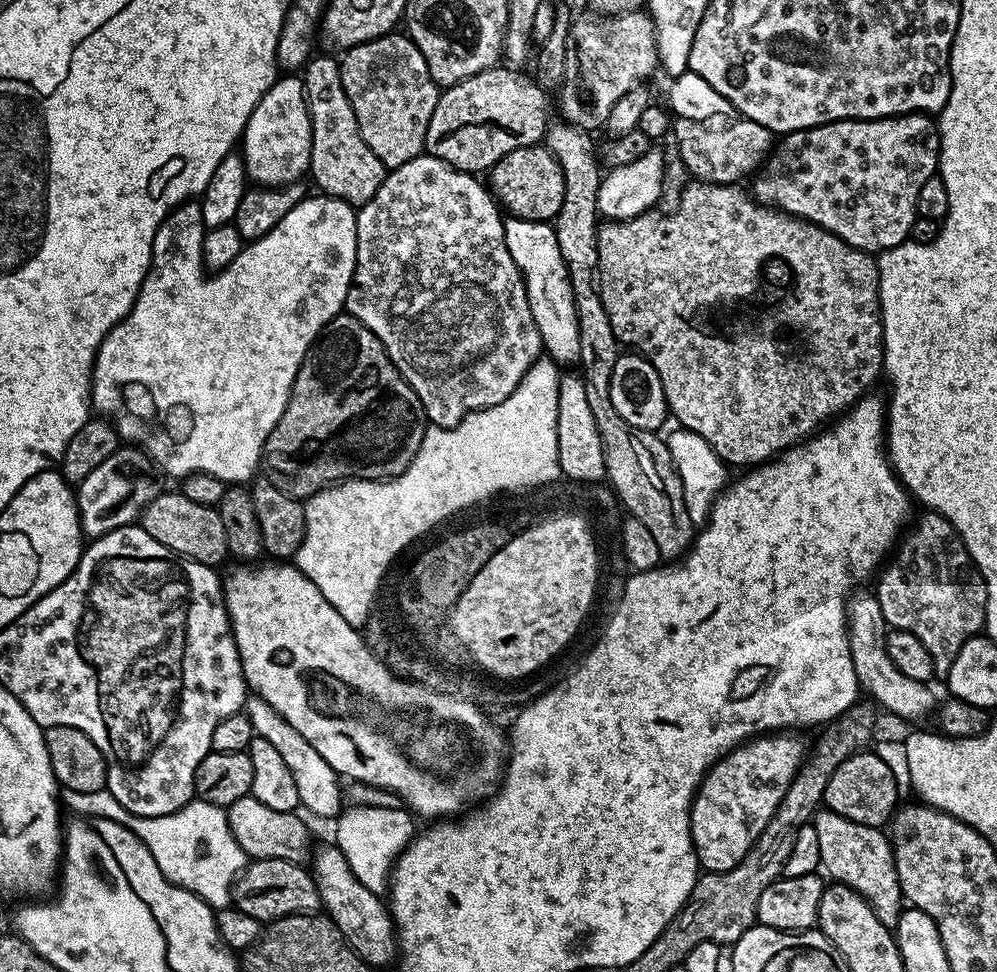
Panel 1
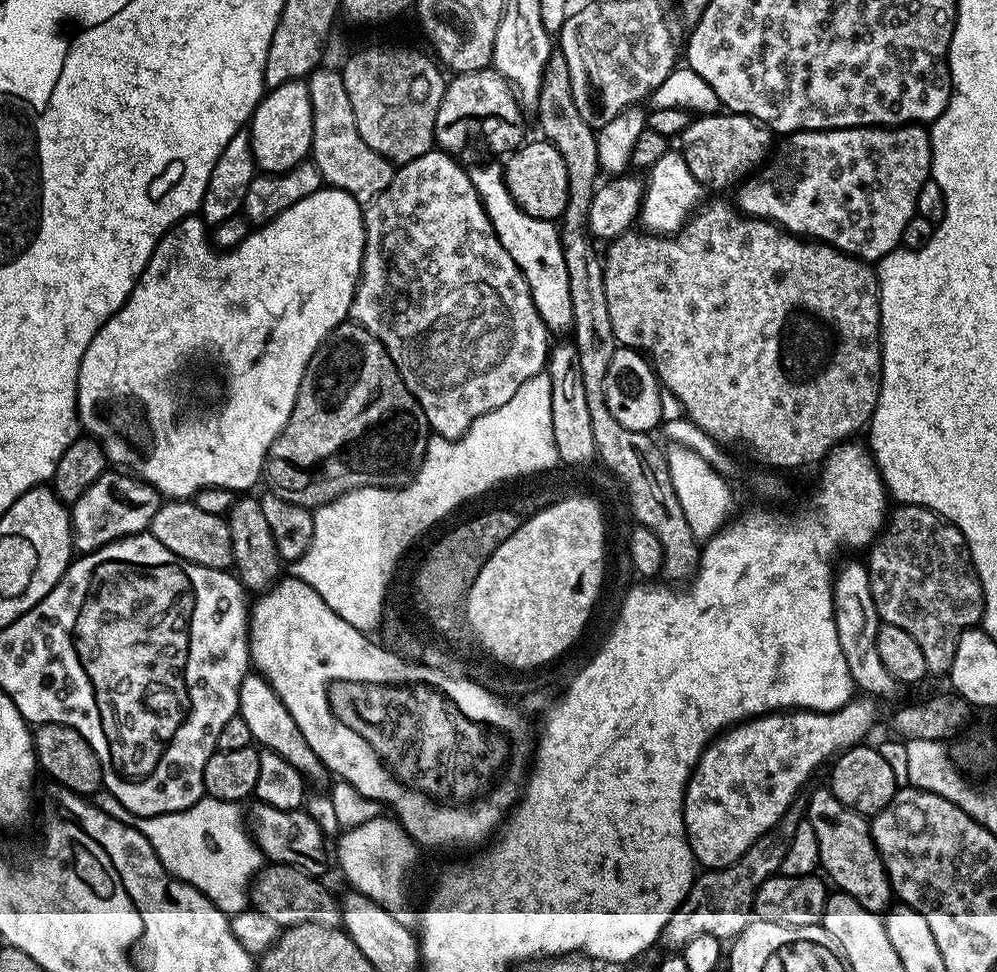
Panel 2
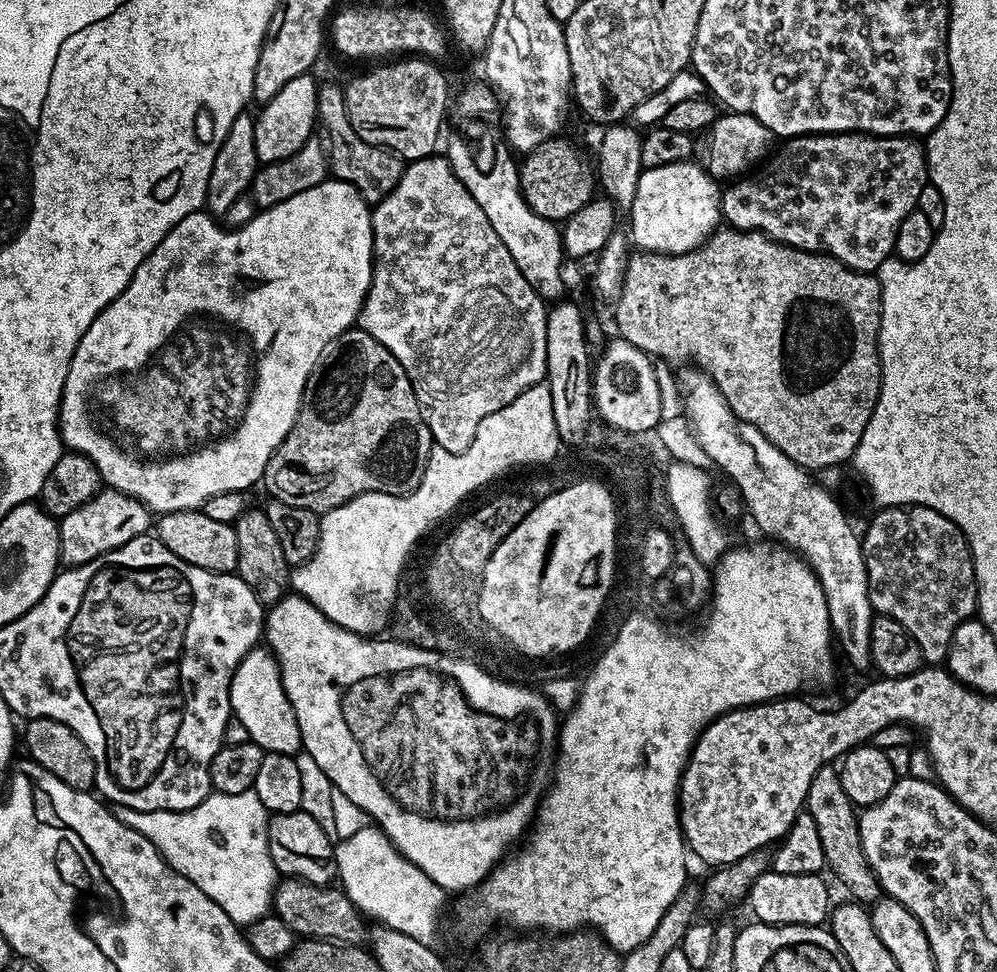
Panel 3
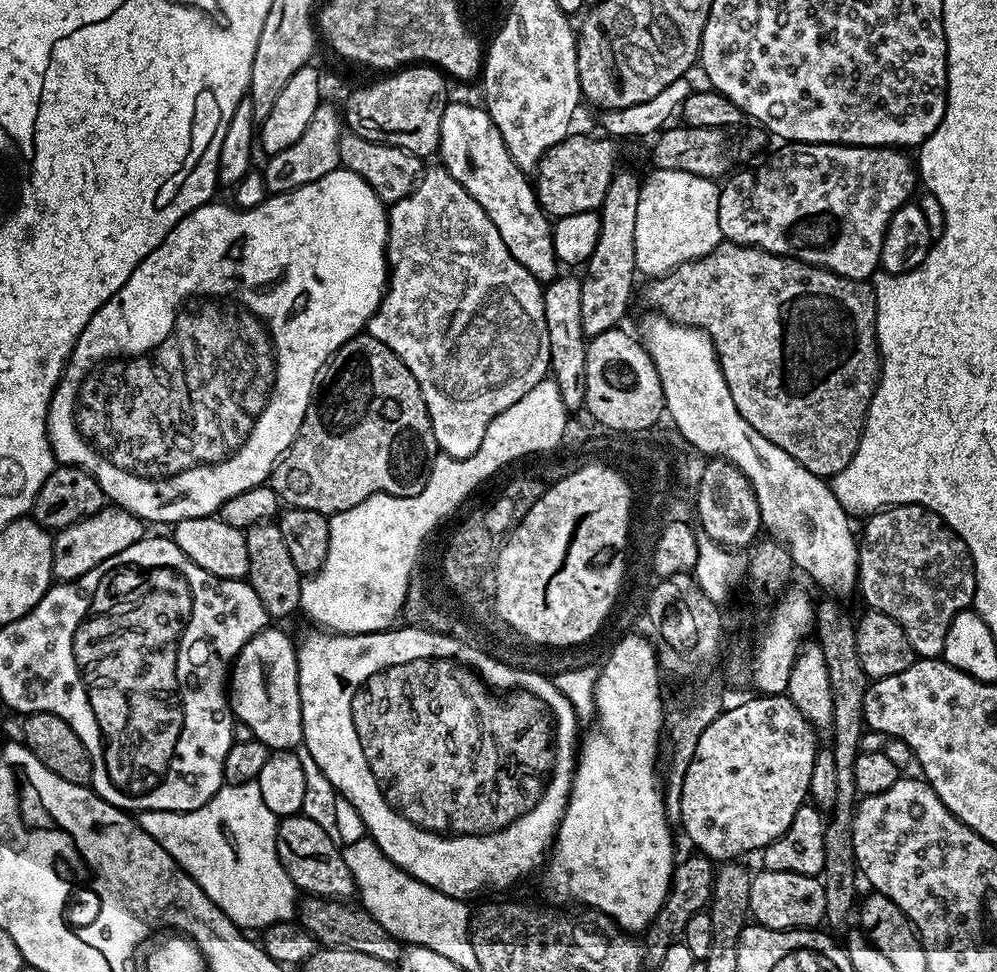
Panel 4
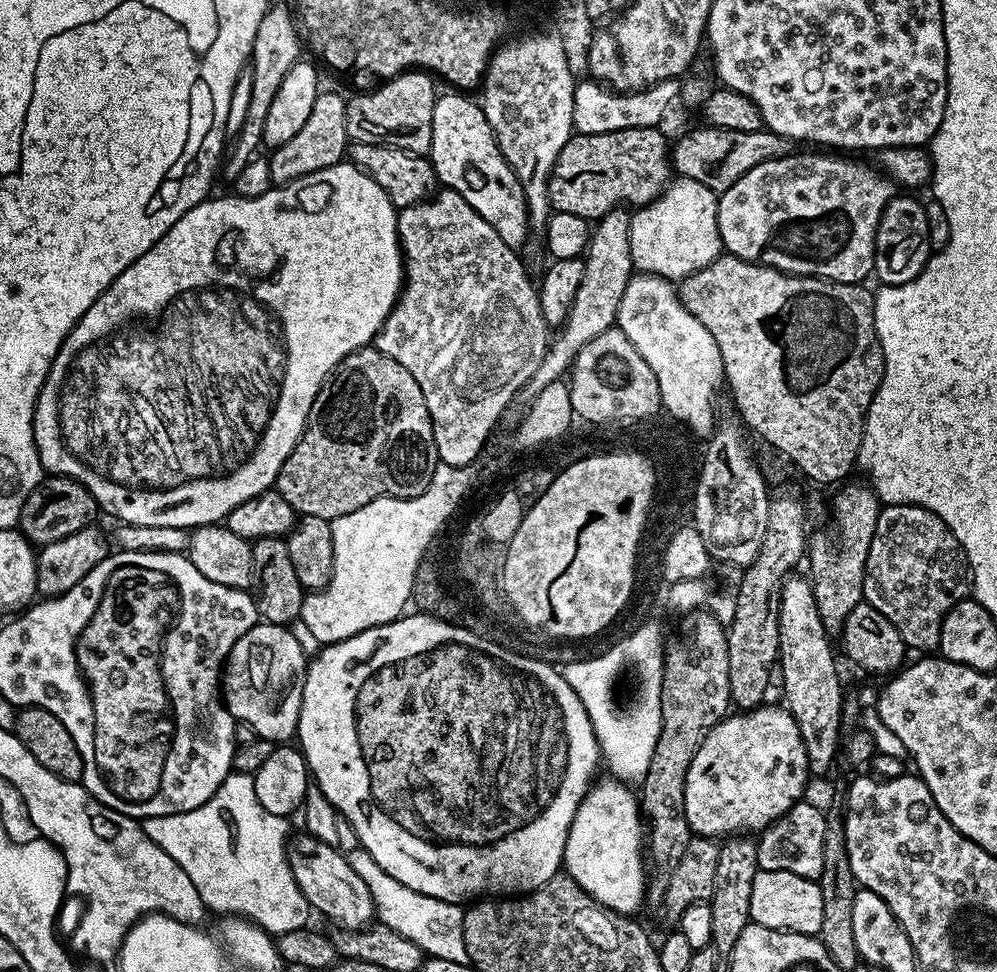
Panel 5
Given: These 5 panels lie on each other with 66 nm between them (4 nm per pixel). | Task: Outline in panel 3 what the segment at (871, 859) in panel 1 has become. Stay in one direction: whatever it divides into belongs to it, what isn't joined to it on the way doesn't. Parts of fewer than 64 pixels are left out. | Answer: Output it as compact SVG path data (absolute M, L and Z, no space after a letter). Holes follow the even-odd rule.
M835 765L819 768L814 780L810 782L805 800L807 811L816 822L818 834L821 835L825 863L834 872L837 880L848 890L853 901L871 906L881 899L880 884L872 868L866 862L860 842L859 819L855 807L846 798L842 789L839 771Z

